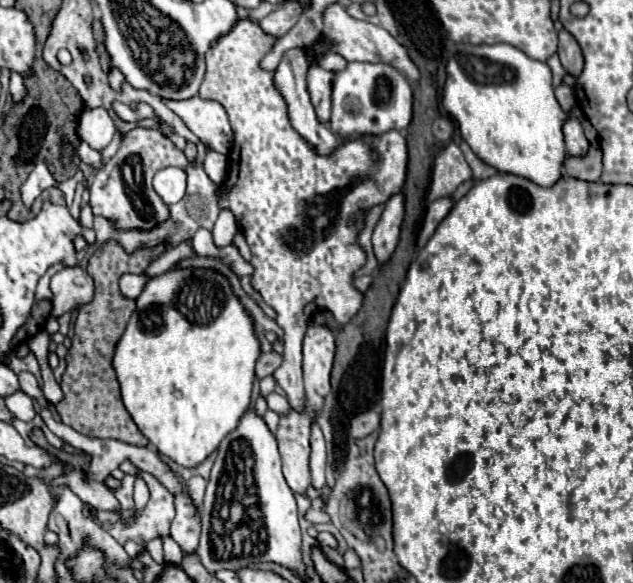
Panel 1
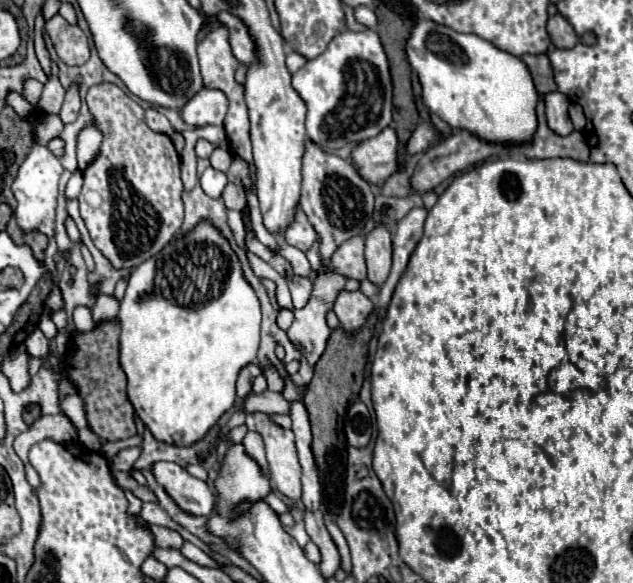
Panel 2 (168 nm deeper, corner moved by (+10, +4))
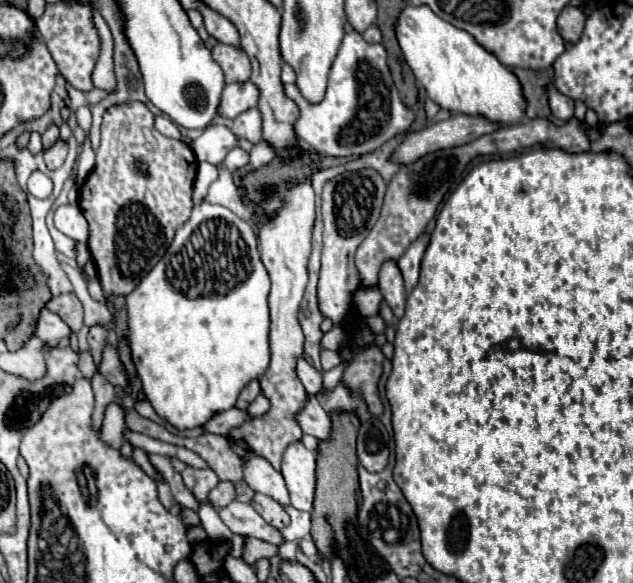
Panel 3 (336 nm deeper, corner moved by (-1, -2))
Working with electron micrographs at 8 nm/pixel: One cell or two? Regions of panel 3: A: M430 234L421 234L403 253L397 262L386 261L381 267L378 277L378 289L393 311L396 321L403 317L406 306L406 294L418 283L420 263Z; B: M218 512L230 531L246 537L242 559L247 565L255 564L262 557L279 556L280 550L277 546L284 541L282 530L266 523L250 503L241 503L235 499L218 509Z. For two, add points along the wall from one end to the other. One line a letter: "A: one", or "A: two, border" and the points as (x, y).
A: two, border (396, 262), (396, 266), (402, 276), (404, 289), (407, 292)
B: two, border (246, 538), (254, 536), (276, 546)

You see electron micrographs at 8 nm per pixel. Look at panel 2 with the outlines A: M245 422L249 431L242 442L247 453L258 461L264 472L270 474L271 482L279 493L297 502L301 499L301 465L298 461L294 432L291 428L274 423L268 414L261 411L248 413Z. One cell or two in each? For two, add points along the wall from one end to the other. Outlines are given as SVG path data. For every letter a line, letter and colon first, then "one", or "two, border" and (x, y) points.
A: two, border (249, 431), (255, 430), (263, 440), (268, 472)

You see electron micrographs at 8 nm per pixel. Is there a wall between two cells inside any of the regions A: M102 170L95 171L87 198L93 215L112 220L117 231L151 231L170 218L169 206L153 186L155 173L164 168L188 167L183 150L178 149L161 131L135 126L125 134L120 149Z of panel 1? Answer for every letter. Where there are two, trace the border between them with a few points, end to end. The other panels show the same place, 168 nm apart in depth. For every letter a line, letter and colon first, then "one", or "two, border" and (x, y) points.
A: one

